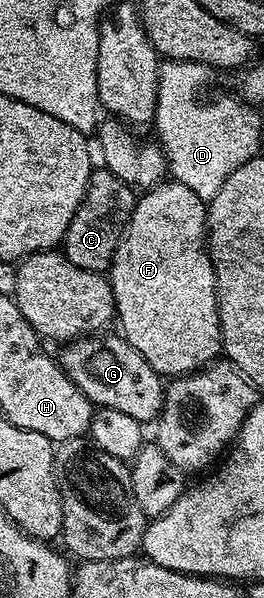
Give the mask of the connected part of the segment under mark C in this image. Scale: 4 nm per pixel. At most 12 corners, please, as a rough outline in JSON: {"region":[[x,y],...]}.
{"region":[[105,166],[91,171],[66,231],[64,255],[105,273],[135,189]]}

